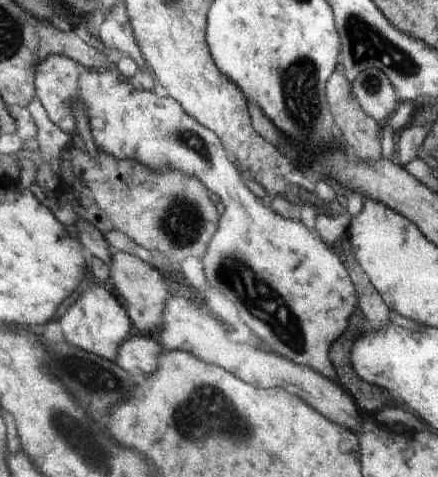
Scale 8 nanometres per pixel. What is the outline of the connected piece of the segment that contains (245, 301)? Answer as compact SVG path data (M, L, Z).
M50 55L37 67L38 100L48 118L72 138L77 134L75 105L80 104L92 138L102 153L138 161L155 173L169 169L181 172L185 177L196 177L210 192L215 192L224 204L225 212L219 218L218 228L201 259L206 280L236 306L240 318L254 330L256 336L268 342L272 352L307 366L338 384L329 348L348 328L348 318L357 307L357 294L336 249L327 245L316 229L309 229L298 220L285 219L265 207L261 195L255 195L244 184L244 175L230 159L218 136L187 115L170 95L160 88L152 91L133 89L123 78L117 69L98 72L87 69L70 57Z

